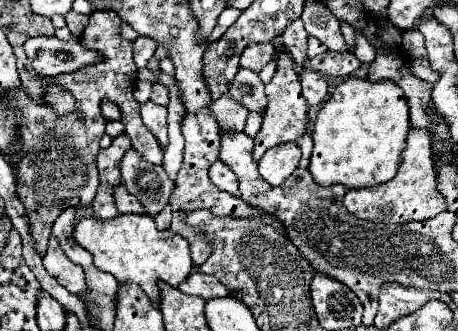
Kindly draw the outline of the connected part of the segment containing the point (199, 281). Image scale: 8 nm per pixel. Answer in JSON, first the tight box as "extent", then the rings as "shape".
{"extent":[179,270,229,300],"shape":[[[193,270],[193,272],[189,274],[189,278],[179,284],[179,290],[183,290],[183,294],[201,296],[201,298],[205,298],[205,300],[229,296],[229,290],[227,290],[215,276],[207,276],[207,274],[197,272],[197,270]]]}

